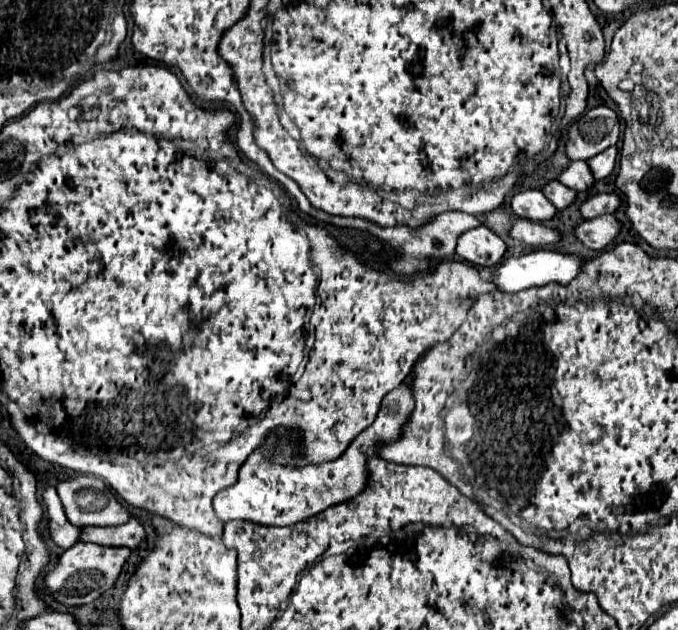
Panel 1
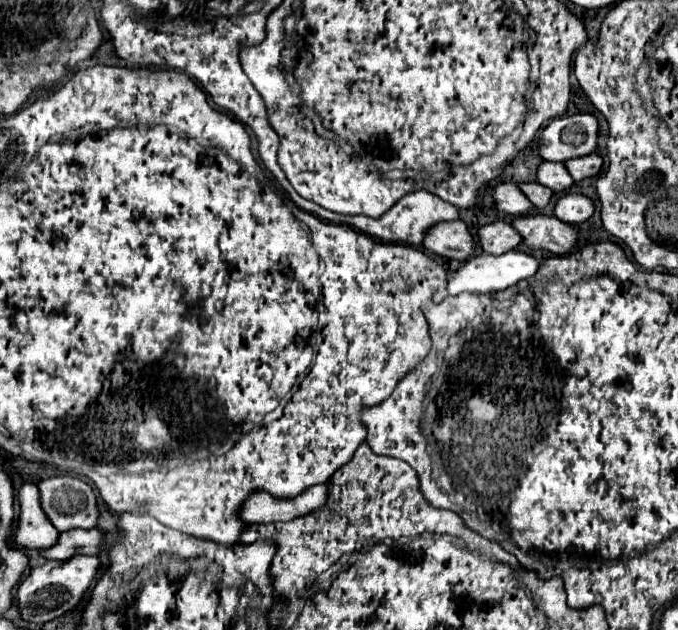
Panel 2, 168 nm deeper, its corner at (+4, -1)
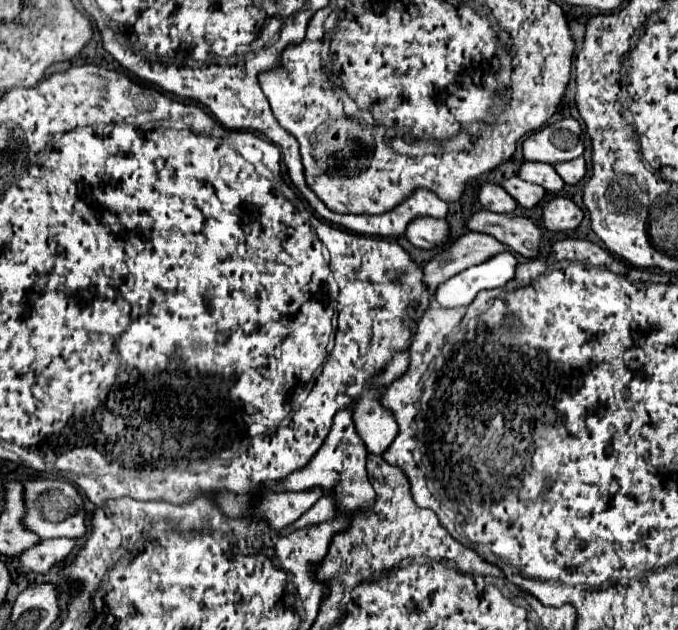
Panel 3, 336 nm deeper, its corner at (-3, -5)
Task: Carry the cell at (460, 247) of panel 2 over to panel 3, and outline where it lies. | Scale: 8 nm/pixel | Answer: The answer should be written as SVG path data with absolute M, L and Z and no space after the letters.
M416 217L406 227L406 239L420 249L436 249L448 243L448 223L434 217Z

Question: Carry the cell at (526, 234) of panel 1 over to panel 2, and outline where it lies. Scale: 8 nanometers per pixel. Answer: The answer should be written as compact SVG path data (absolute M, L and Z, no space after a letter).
M495 221L479 229L479 245L485 253L501 255L511 249L517 249L521 243L521 235L517 235L513 225L507 221Z

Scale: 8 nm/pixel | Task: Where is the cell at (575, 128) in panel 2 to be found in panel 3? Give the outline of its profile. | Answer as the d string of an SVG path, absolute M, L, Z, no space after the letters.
M574 119L554 121L540 131L532 133L522 143L522 155L526 161L560 163L576 159L584 153L582 127Z

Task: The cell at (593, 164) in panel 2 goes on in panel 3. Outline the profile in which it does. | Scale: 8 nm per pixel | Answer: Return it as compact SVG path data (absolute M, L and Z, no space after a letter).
M584 157L572 159L572 161L564 161L564 163L556 163L554 169L556 169L556 173L562 177L562 181L566 185L576 185L586 175Z

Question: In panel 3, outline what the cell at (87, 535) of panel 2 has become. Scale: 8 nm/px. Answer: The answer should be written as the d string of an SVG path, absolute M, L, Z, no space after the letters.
M46 539L36 547L20 553L20 565L34 573L46 573L50 567L60 565L74 547L74 539Z

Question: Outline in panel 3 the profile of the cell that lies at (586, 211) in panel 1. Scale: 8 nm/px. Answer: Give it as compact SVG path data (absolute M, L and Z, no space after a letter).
M554 197L542 205L542 225L548 231L570 231L582 221L582 209L566 197Z

